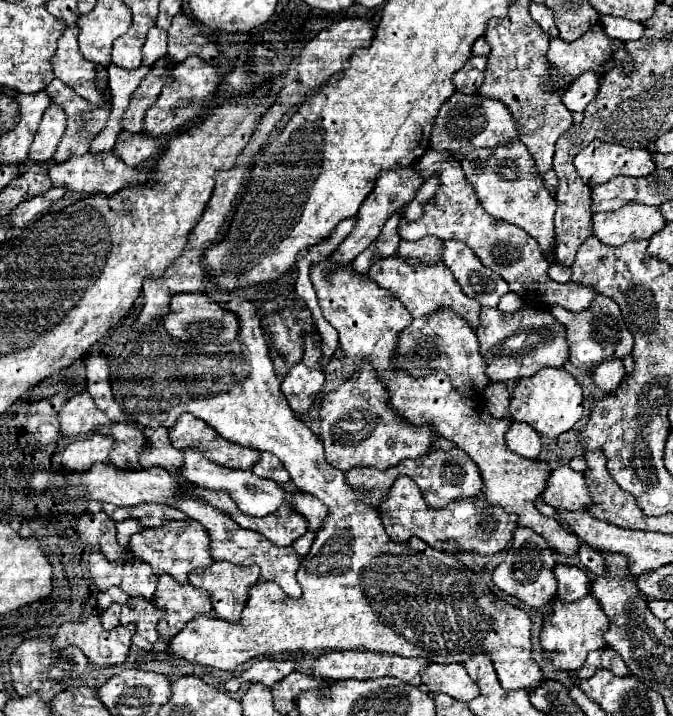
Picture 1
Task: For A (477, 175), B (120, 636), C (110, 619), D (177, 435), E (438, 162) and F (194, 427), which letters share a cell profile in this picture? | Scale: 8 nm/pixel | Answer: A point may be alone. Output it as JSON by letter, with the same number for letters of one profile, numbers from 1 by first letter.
{"A":1,"B":2,"C":3,"D":4,"E":5,"F":4}

